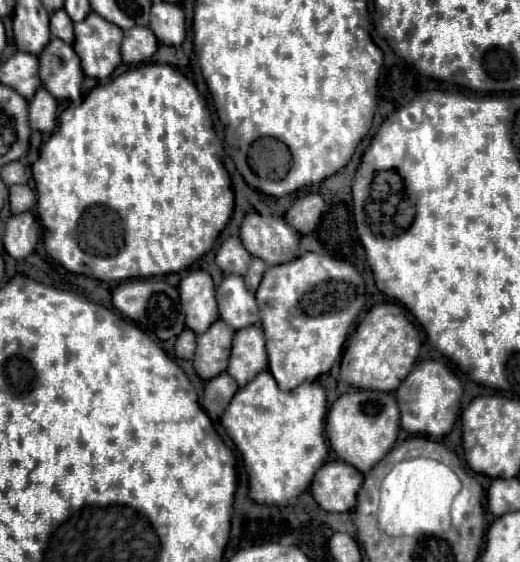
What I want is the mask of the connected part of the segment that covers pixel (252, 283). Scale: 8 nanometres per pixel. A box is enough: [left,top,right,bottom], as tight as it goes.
[243,258,265,292]

